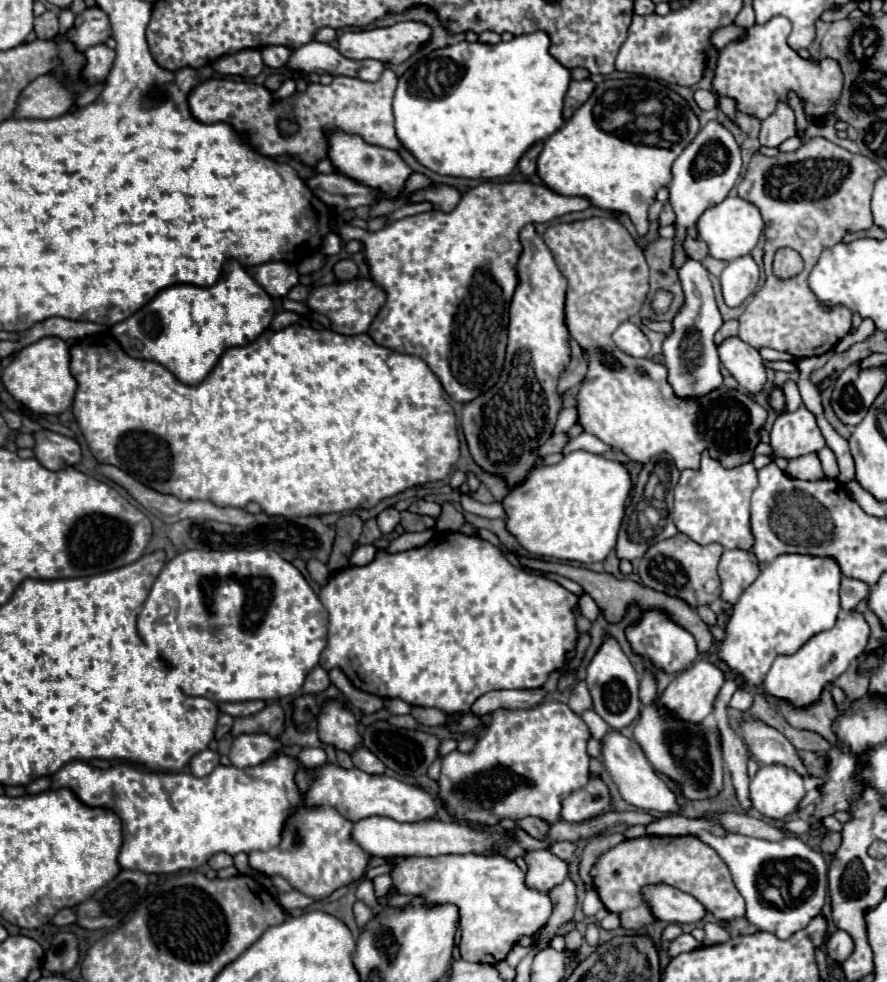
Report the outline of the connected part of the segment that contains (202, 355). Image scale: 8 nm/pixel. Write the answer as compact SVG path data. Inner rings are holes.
M229 258L215 286L169 286L133 316L115 324L111 332L131 358L159 362L181 382L199 384L227 348L253 342L271 324L273 316L275 306L269 294L235 258Z

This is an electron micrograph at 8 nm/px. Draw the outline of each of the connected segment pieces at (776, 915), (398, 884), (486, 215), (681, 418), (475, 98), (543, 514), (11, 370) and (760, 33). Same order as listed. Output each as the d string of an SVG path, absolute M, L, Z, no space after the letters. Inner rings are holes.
M661 816L649 822L649 836L695 836L709 844L727 864L733 884L745 898L747 914L745 918L759 930L773 932L777 938L791 938L795 932L803 930L813 916L817 916L825 904L827 894L827 862L821 852L809 848L795 836L779 842L759 840L735 832L727 832L717 820L709 818L689 818L689 816ZM775 888L781 892L781 900L765 898L765 892Z
M409 856L391 858L393 886L401 894L417 894L435 904L457 904L461 926L461 958L479 964L499 964L521 936L535 934L551 914L547 894L529 890L523 884L523 870L507 856Z
M483 182L465 192L451 214L431 210L405 216L377 232L345 226L341 236L357 236L357 240L365 244L365 260L371 278L385 294L389 294L367 334L379 346L425 360L453 400L461 404L475 400L499 382L503 370L507 348L507 304L517 286L515 264L521 254L519 230L525 224L551 222L557 216L587 208L591 208L587 198L563 196L533 182Z
M587 218L583 222L553 224L545 230L543 240L569 282L565 326L571 340L581 346L583 358L587 360L587 374L577 392L577 424L581 424L585 432L597 436L611 448L621 450L629 460L643 464L649 462L651 456L669 452L673 454L677 468L685 470L699 466L701 450L709 450L713 458L723 462L723 466L739 466L741 462L751 462L753 448L759 442L759 436L755 432L763 428L767 410L759 406L745 390L729 390L721 386L713 390L713 394L701 398L701 402L681 402L681 398L673 398L673 390L669 390L667 370L663 364L633 358L613 342L613 332L617 326L643 308L649 292L649 268L645 254L633 236L613 218Z
M533 32L511 42L459 42L431 52L415 62L401 78L393 96L395 132L399 142L429 170L445 176L491 180L513 172L519 158L539 140L561 128L563 98L571 74L549 54L549 36Z
M583 450L571 452L553 466L533 468L519 486L507 492L507 496L501 502L505 510L505 528L531 554L549 556L557 560L573 560L581 564L601 562L615 548L629 490L631 490L631 478L621 462L607 460L603 456Z
M41 338L35 344L21 348L13 362L1 374L7 392L35 414L63 414L69 410L77 382L69 372L69 346L61 338Z
M775 16L765 24L753 24L743 36L729 42L719 50L715 62L713 88L719 96L733 98L737 110L759 120L771 116L779 102L789 102L787 92L795 92L803 102L805 116L815 120L827 120L837 110L837 100L843 90L841 64L833 58L803 58L787 42L791 34L791 22L785 16Z

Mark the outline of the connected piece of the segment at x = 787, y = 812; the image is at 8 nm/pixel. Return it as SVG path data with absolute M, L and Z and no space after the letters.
M779 764L765 766L751 778L749 796L763 816L785 820L797 812L797 806L805 796L803 776Z

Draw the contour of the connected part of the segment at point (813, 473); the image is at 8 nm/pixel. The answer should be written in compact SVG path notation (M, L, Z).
M807 454L807 456L801 456L801 458L789 460L785 472L791 478L801 478L801 480L821 480L821 478L825 478L825 472L821 468L817 454Z

